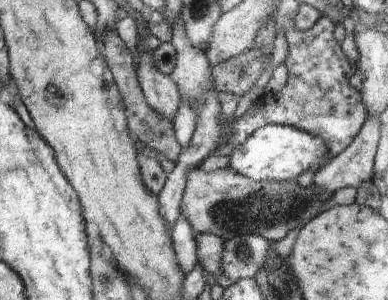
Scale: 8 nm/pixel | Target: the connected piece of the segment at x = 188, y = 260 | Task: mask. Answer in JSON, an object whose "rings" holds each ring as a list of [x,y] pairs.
{"rings":[[[180,213],[176,223],[172,225],[172,237],[181,269],[187,275],[194,267],[197,267],[199,260],[197,259],[196,233],[192,229],[190,221],[184,217],[184,213]]]}

